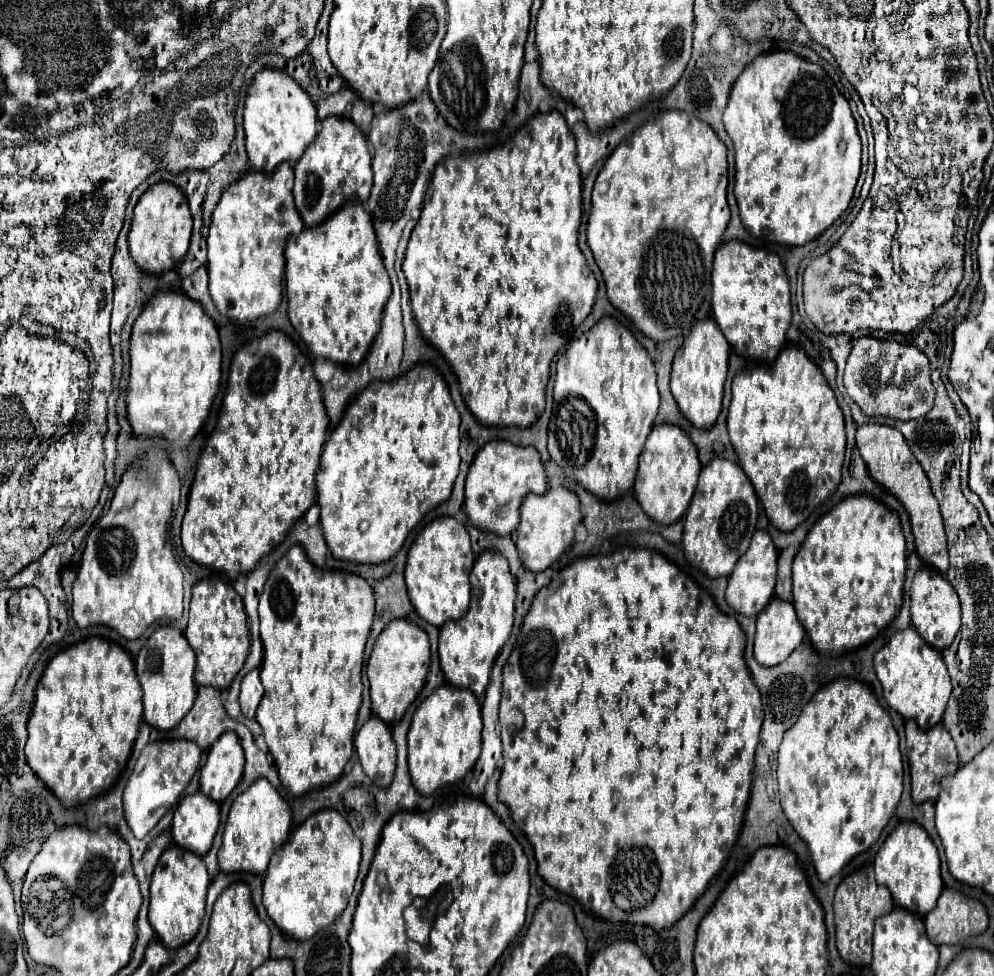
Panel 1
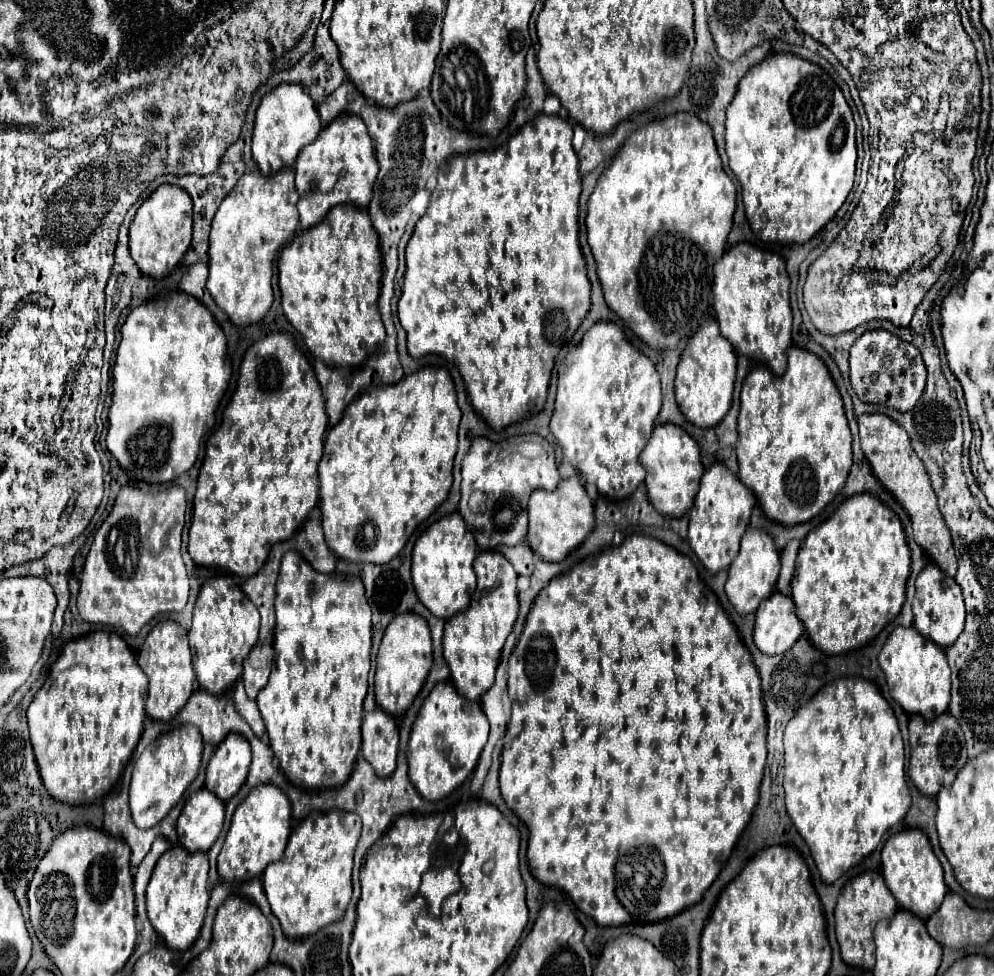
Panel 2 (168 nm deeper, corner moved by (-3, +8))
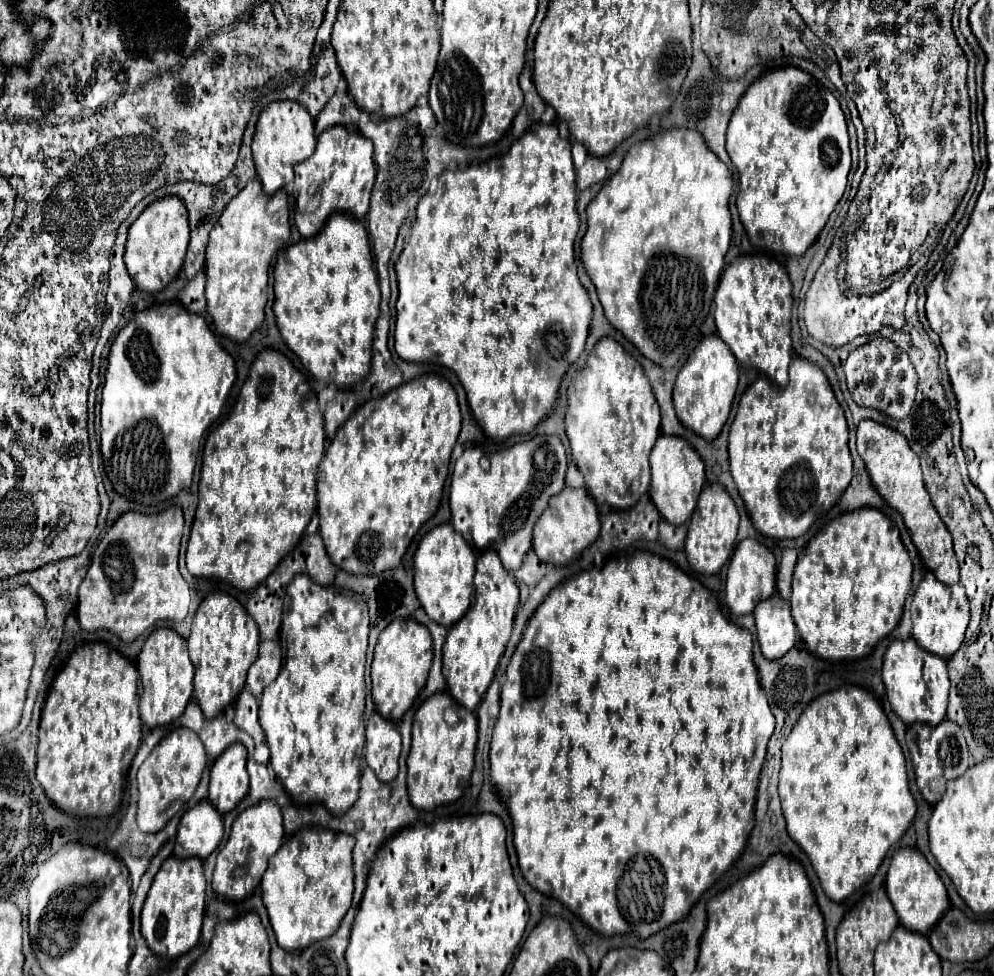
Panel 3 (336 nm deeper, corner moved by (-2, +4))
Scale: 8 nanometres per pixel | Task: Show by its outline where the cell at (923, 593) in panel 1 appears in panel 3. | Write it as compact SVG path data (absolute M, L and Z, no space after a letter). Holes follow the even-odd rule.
M927 572L915 590L915 596L911 602L911 620L913 620L911 636L923 650L941 658L949 658L959 650L965 638L965 628L969 624L969 602L963 586L961 584L947 586L939 582L935 574Z

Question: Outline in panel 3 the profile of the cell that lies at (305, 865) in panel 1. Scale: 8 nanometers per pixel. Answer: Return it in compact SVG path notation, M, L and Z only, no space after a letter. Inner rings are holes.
M301 828L271 858L271 866L261 880L261 896L283 950L303 950L311 942L329 938L339 928L353 898L353 846L353 834Z

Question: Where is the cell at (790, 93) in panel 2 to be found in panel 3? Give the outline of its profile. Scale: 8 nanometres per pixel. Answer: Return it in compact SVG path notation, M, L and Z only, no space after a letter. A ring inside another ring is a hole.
M785 66L785 68L775 68L767 74L763 74L761 78L757 78L751 88L747 88L747 92L743 94L743 98L739 100L739 106L735 108L735 114L731 116L729 128L727 128L727 152L729 158L733 162L733 166L739 172L739 196L737 196L737 210L741 216L741 222L745 226L745 232L751 240L751 244L761 246L761 248L769 248L773 252L779 254L789 254L789 256L801 256L805 254L805 250L817 240L819 232L823 230L823 226L827 224L831 212L835 210L835 206L839 204L839 200L845 194L847 188L847 176L851 170L851 148L849 148L849 132L847 132L847 122L845 122L845 114L839 106L839 100L819 82L815 80L809 72L799 70L795 66Z

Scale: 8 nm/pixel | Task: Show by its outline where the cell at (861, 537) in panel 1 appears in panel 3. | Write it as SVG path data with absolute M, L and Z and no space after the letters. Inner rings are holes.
M875 508L841 514L807 544L793 574L791 610L799 636L817 658L867 656L901 620L913 564L889 516Z

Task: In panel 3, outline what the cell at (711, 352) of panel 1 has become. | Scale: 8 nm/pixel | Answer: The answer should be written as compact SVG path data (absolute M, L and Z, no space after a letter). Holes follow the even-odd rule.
M711 334L695 346L685 366L679 370L673 394L677 418L683 422L683 426L691 428L695 434L703 436L705 440L713 440L727 422L735 390L737 390L735 356L727 350L727 346L723 346L723 340L717 338L717 334Z

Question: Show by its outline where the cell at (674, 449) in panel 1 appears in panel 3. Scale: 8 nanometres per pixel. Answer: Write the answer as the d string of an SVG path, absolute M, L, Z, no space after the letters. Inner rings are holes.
M661 434L655 446L651 448L649 462L651 462L651 488L649 488L651 502L667 522L685 524L691 518L697 506L699 492L705 486L705 468L701 456L683 438Z

